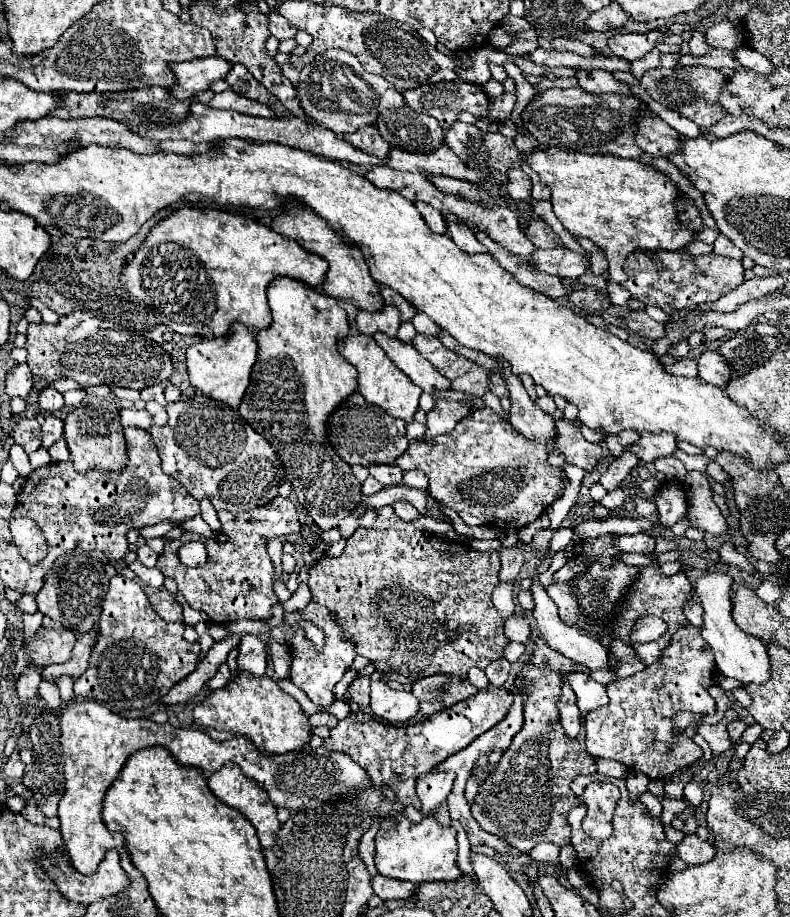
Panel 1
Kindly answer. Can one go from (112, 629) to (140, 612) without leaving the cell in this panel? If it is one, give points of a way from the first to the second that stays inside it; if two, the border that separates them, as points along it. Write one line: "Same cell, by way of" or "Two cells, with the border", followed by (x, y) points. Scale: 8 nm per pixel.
Same cell, by way of (122, 634)

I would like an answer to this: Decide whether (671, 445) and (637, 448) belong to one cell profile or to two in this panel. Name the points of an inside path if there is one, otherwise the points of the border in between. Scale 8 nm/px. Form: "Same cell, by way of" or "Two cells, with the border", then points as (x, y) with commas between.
Same cell, by way of (648, 452)

